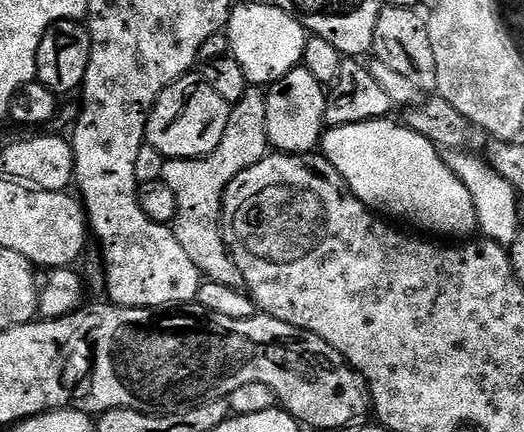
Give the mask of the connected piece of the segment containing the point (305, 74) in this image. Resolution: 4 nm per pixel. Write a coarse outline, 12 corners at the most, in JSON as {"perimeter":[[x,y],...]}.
{"perimeter":[[300,67],[266,94],[268,142],[312,152],[325,132],[324,85]]}

